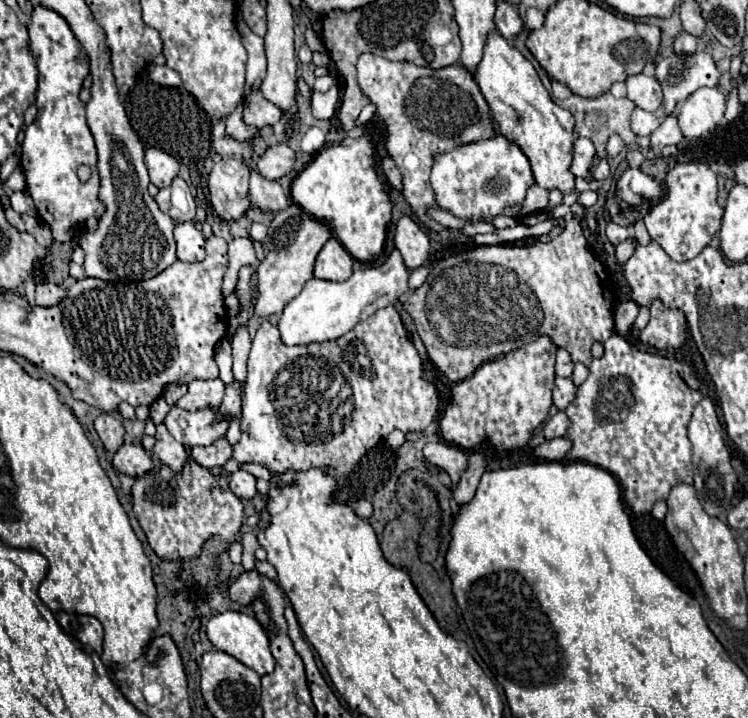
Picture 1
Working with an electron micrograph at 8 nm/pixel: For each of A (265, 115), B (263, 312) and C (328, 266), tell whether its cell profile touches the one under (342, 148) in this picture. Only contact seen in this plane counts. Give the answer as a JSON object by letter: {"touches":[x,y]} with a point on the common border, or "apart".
{"A":"apart","B":{"touches":[313,217]},"C":{"touches":[344,248]}}

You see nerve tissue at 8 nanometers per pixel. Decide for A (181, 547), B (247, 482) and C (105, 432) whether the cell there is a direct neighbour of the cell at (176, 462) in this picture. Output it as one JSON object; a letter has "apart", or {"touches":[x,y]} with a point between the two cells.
{"A":{"touches":[172,468]},"B":"apart","C":"apart"}

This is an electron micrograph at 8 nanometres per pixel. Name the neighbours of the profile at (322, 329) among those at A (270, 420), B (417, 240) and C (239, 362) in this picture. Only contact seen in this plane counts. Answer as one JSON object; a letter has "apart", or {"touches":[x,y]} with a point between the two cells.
{"A":{"touches":[329,339]},"B":{"touches":[402,260]},"C":"apart"}

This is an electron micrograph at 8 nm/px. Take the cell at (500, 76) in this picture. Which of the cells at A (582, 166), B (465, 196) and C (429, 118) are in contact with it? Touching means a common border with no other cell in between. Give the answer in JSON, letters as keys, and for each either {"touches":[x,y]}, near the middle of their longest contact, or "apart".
{"A":{"touches":[571,159]},"B":{"touches":[520,151]},"C":{"touches":[485,100]}}

